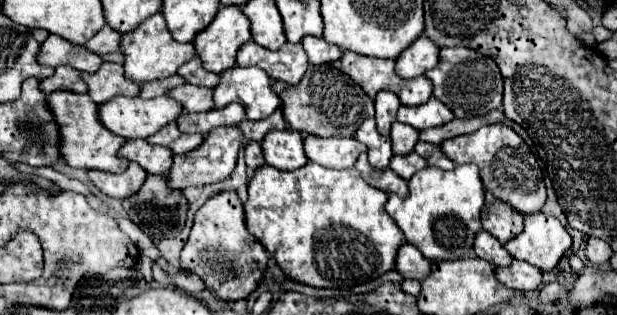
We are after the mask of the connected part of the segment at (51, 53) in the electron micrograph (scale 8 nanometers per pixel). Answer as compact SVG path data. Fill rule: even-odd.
M50 34L38 52L38 62L42 66L62 66L68 64L80 72L96 72L102 66L102 58L94 52L88 52L84 46L68 44L60 36Z

